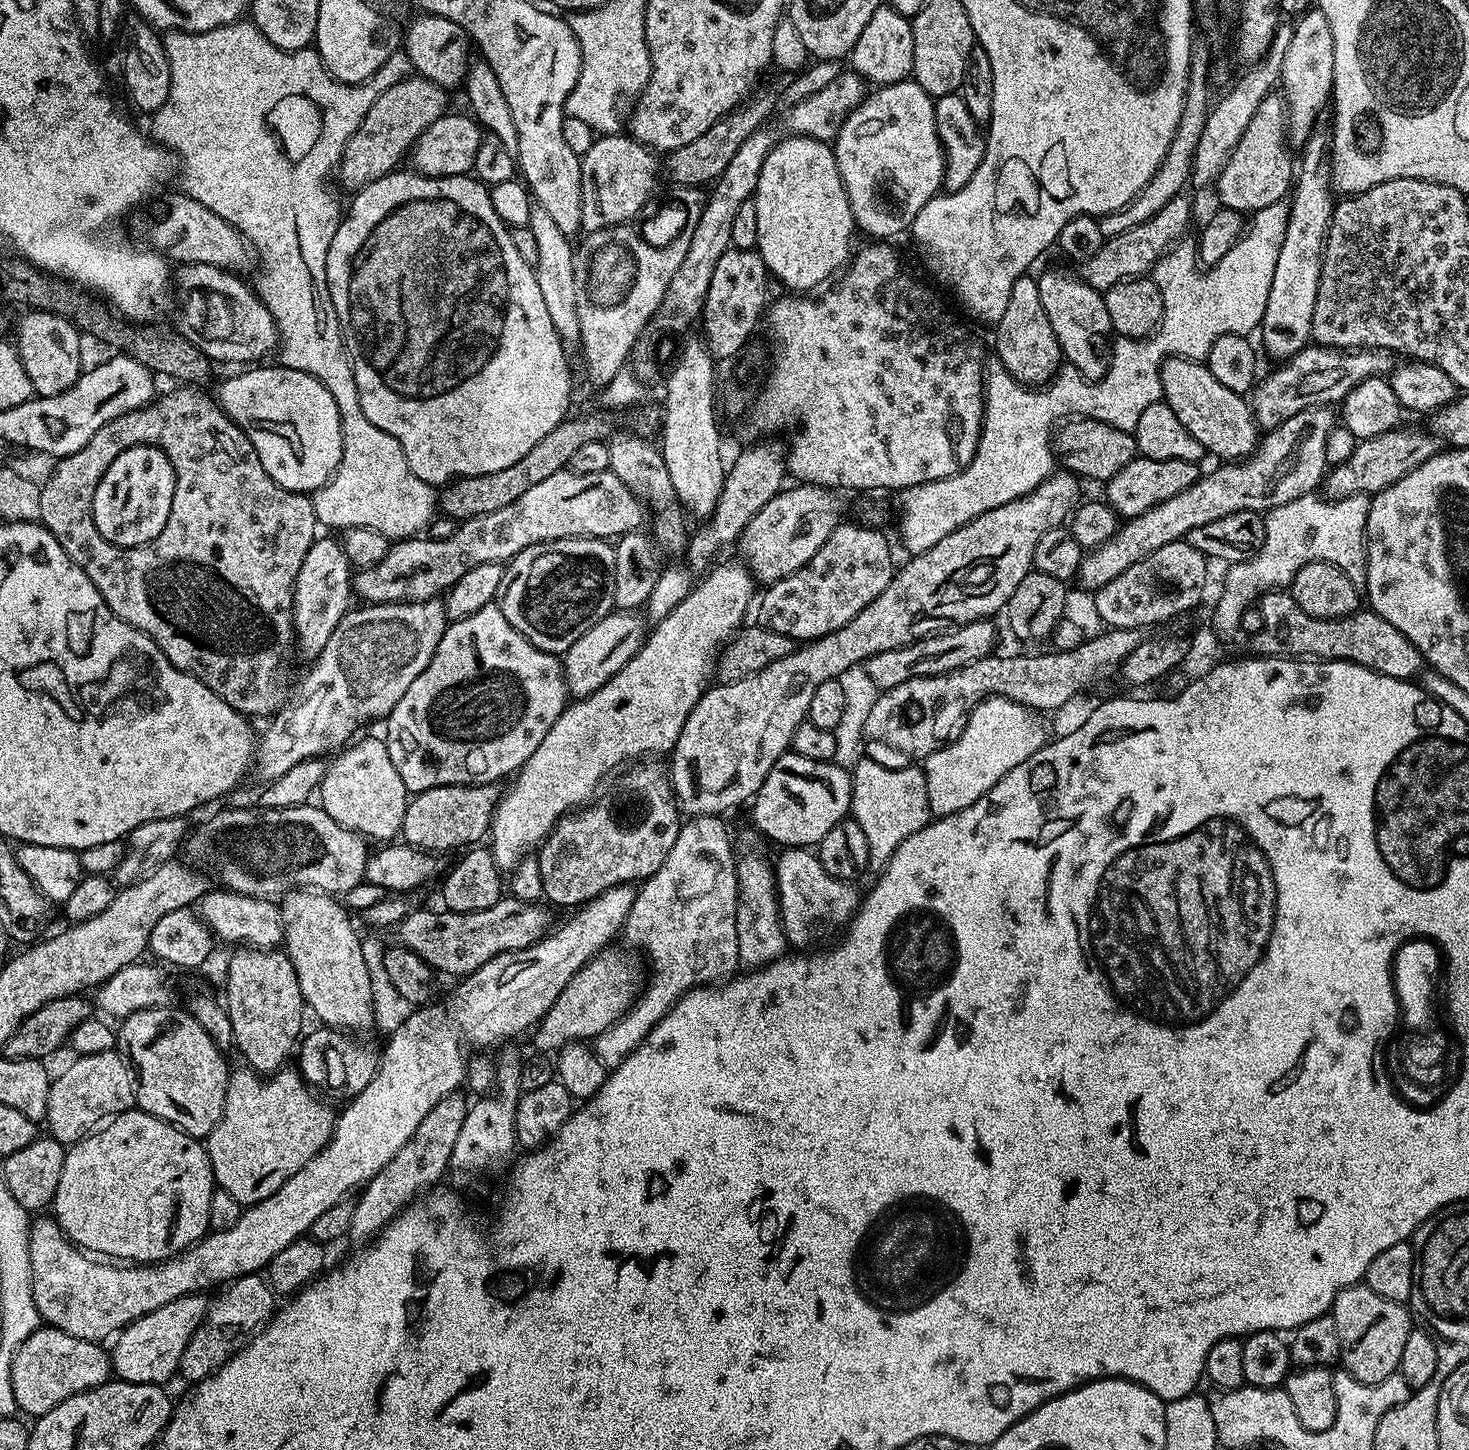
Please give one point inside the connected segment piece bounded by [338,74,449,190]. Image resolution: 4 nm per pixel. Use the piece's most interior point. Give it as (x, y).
(400, 114)

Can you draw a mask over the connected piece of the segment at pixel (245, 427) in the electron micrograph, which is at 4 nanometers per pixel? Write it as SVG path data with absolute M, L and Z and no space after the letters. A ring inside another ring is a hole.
M264 366L237 371L240 372L237 376L222 381L218 403L224 413L242 429L246 438L250 438L262 466L266 466L266 474L274 478L279 488L285 488L287 492L314 493L331 480L342 458L342 422L338 406L330 390L326 390L318 378L302 370L290 370L283 366L260 367Z

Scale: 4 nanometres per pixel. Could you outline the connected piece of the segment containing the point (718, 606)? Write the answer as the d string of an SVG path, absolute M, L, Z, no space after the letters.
M743 563L720 564L716 569L715 568L716 565L701 579L705 579L701 584L699 581L699 583L685 595L689 595L685 600L677 602L676 606L669 612L668 617L657 626L653 633L651 631L647 635L644 645L633 654L630 658L630 662L626 662L626 666L622 666L622 670L618 670L618 674L614 674L594 694L585 696L577 702L569 703L567 707L565 707L564 713L557 718L554 722L554 726L550 726L546 738L542 738L538 750L534 750L534 754L530 754L530 758L527 762L515 773L514 779L511 781L511 783L513 782L512 789L510 789L509 792L505 791L499 804L496 805L496 813L492 816L492 827L490 829L490 841L492 840L492 844L490 843L490 851L492 857L496 860L496 865L498 865L501 870L516 869L523 858L535 853L537 849L543 845L544 841L548 839L548 835L556 829L556 824L559 823L560 820L577 810L583 809L585 805L593 799L591 796L595 794L596 787L598 787L619 764L624 764L627 760L637 759L636 761L639 761L641 758L656 758L659 752L668 754L676 747L678 738L686 726L686 718L694 710L694 706L700 701L700 697L704 695L706 689L713 683L714 677L717 675L718 657L722 649L737 635L738 629L745 623L745 621L743 622L744 615L748 612L748 603L752 600L752 591L758 588L757 581Z

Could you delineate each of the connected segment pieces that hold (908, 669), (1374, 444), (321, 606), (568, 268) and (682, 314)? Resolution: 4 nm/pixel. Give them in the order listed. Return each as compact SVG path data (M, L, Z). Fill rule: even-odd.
M991 619L975 620L954 628L950 632L942 632L939 636L927 636L924 640L915 640L894 650L886 650L882 654L874 654L866 662L868 676L876 690L887 690L894 686L902 686L902 682L910 682L910 678L926 678L941 676L959 668L970 666L983 656L993 655L996 644L996 628Z
M1397 426L1391 432L1375 436L1369 440L1359 441L1346 462L1335 465L1322 481L1323 491L1327 499L1341 500L1351 496L1367 496L1369 498L1394 486L1396 482L1406 478L1414 470L1441 451L1442 444L1431 431L1423 432L1420 428L1404 428Z
M320 538L312 544L302 570L298 572L293 603L298 652L315 658L320 655L326 642L330 642L330 634L334 634L338 622L342 622L354 604L354 567L339 539Z
M538 206L533 207L532 217L528 220L528 227L534 234L538 245L538 258L535 266L536 284L542 293L542 299L546 302L546 311L550 314L550 322L554 322L554 330L562 342L565 353L574 354L580 352L580 326L578 324L578 286L576 285L576 261L574 244L568 241L569 233L556 224L552 224L550 214Z
M767 130L750 134L750 138L738 146L738 154L730 158L730 166L726 166L724 173L711 185L712 193L707 193L698 226L694 226L694 238L690 238L690 250L686 258L682 258L682 266L678 266L674 278L670 278L670 286L666 294L662 294L662 302L650 318L650 322L656 324L665 337L672 334L675 328L686 327L688 319L701 319L714 266L718 258L722 258L722 254L732 247L730 230L734 230L734 217L742 202L753 199L758 186L758 174L762 174L762 162L766 162L766 154L770 154L773 143L774 137Z

